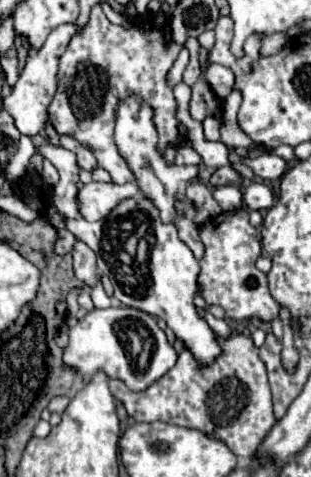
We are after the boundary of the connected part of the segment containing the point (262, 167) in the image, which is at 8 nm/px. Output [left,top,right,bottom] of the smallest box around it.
[229,153,287,181]

